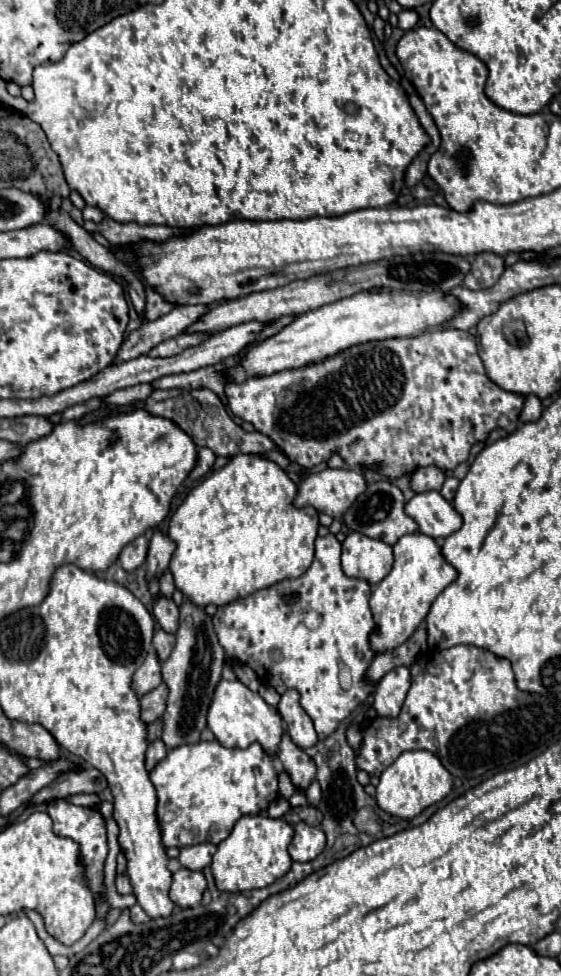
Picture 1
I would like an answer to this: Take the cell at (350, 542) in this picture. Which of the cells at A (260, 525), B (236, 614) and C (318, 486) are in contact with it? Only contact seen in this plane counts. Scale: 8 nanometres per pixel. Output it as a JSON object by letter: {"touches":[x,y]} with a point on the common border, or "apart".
{"A":"apart","B":{"touches":[346,574]},"C":"apart"}

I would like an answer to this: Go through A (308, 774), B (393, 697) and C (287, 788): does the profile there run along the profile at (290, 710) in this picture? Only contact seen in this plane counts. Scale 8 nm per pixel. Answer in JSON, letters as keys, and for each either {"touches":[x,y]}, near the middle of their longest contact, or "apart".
{"A":{"touches":[294,742]},"B":"apart","C":"apart"}

